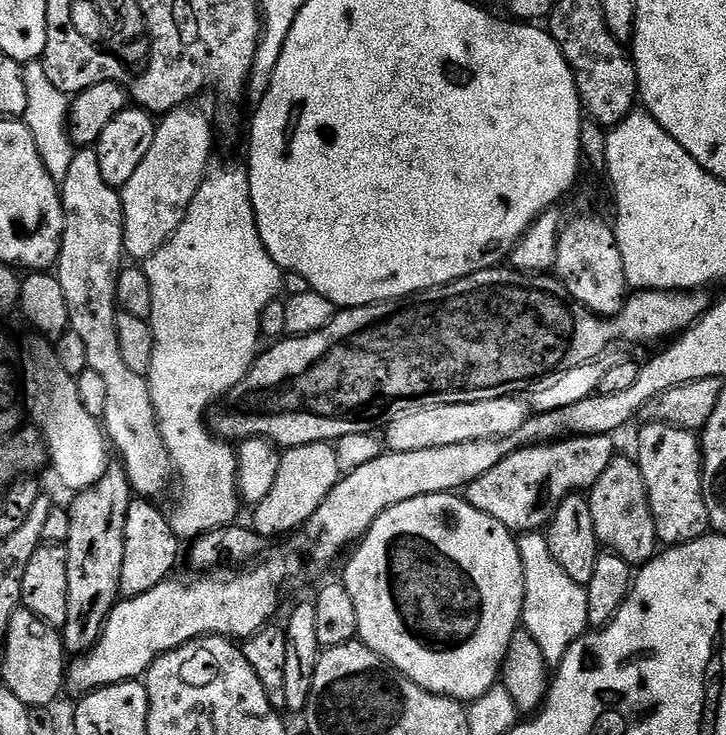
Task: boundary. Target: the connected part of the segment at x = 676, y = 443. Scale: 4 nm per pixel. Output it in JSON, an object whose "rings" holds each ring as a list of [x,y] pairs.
{"rings":[[[648,422],[640,432],[640,445],[636,448],[634,459],[642,470],[642,478],[646,482],[646,494],[650,498],[650,508],[654,514],[654,526],[656,527],[656,539],[661,545],[675,546],[685,544],[691,540],[696,540],[699,536],[705,535],[709,531],[708,511],[706,510],[706,498],[704,497],[704,453],[700,450],[700,442],[697,433],[688,432],[685,428],[676,428],[672,424],[662,424],[659,422]]]}

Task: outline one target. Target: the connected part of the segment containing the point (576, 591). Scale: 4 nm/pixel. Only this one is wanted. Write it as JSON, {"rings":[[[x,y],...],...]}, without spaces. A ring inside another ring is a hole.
{"rings":[[[543,531],[525,532],[518,543],[524,567],[522,627],[534,638],[534,642],[538,642],[538,650],[542,650],[545,662],[549,666],[559,666],[566,650],[570,650],[570,646],[589,631],[588,590],[585,585],[574,582],[574,578],[570,578],[570,574],[554,562],[554,554],[550,554],[548,538]]]}

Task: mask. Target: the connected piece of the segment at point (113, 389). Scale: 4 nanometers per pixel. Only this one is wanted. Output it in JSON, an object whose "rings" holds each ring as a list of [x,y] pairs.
{"rings":[[[84,146],[76,151],[76,153],[74,154],[74,162],[70,162],[70,170],[59,181],[59,186],[60,186],[60,197],[62,198],[62,206],[64,207],[64,238],[62,240],[62,246],[60,247],[60,259],[59,259],[58,263],[55,265],[54,274],[62,282],[62,291],[64,291],[66,294],[66,307],[68,307],[68,309],[70,310],[70,322],[68,323],[68,326],[69,326],[69,329],[74,334],[79,334],[82,337],[82,343],[86,345],[86,362],[88,363],[88,367],[93,368],[95,370],[95,372],[97,372],[98,375],[100,375],[101,378],[105,382],[105,385],[106,385],[106,414],[102,418],[103,429],[107,433],[107,438],[110,441],[111,447],[113,449],[115,449],[116,452],[117,452],[117,450],[120,451],[120,456],[118,456],[118,458],[119,458],[119,461],[123,464],[125,470],[128,471],[128,481],[130,481],[132,484],[133,493],[135,493],[135,495],[140,498],[157,498],[156,496],[162,495],[163,492],[166,491],[167,488],[171,486],[171,484],[173,487],[174,469],[172,467],[172,458],[166,448],[166,442],[162,442],[162,430],[158,426],[158,414],[154,414],[154,398],[150,398],[150,386],[148,385],[148,381],[147,381],[147,379],[145,379],[145,377],[139,376],[138,374],[134,374],[134,370],[130,370],[130,366],[126,366],[126,362],[122,358],[122,349],[120,347],[120,344],[118,343],[118,322],[116,321],[116,318],[118,315],[118,305],[116,302],[116,287],[118,286],[118,278],[120,277],[120,270],[121,270],[121,268],[125,267],[125,264],[126,264],[126,253],[124,251],[124,211],[122,210],[122,198],[120,197],[119,191],[117,191],[117,189],[112,188],[110,186],[110,182],[106,182],[106,178],[102,178],[102,169],[100,169],[100,166],[98,163],[98,154],[96,153],[95,147],[92,147],[92,146]]]}

